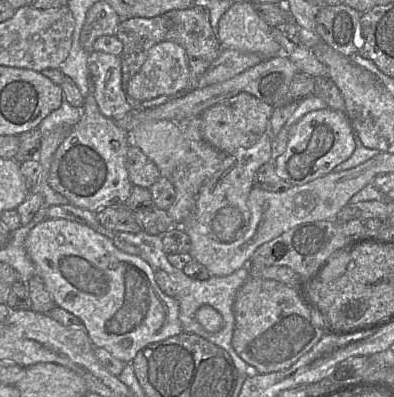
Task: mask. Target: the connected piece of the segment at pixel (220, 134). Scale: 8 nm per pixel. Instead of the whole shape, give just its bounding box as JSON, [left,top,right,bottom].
[201,92,274,154]

